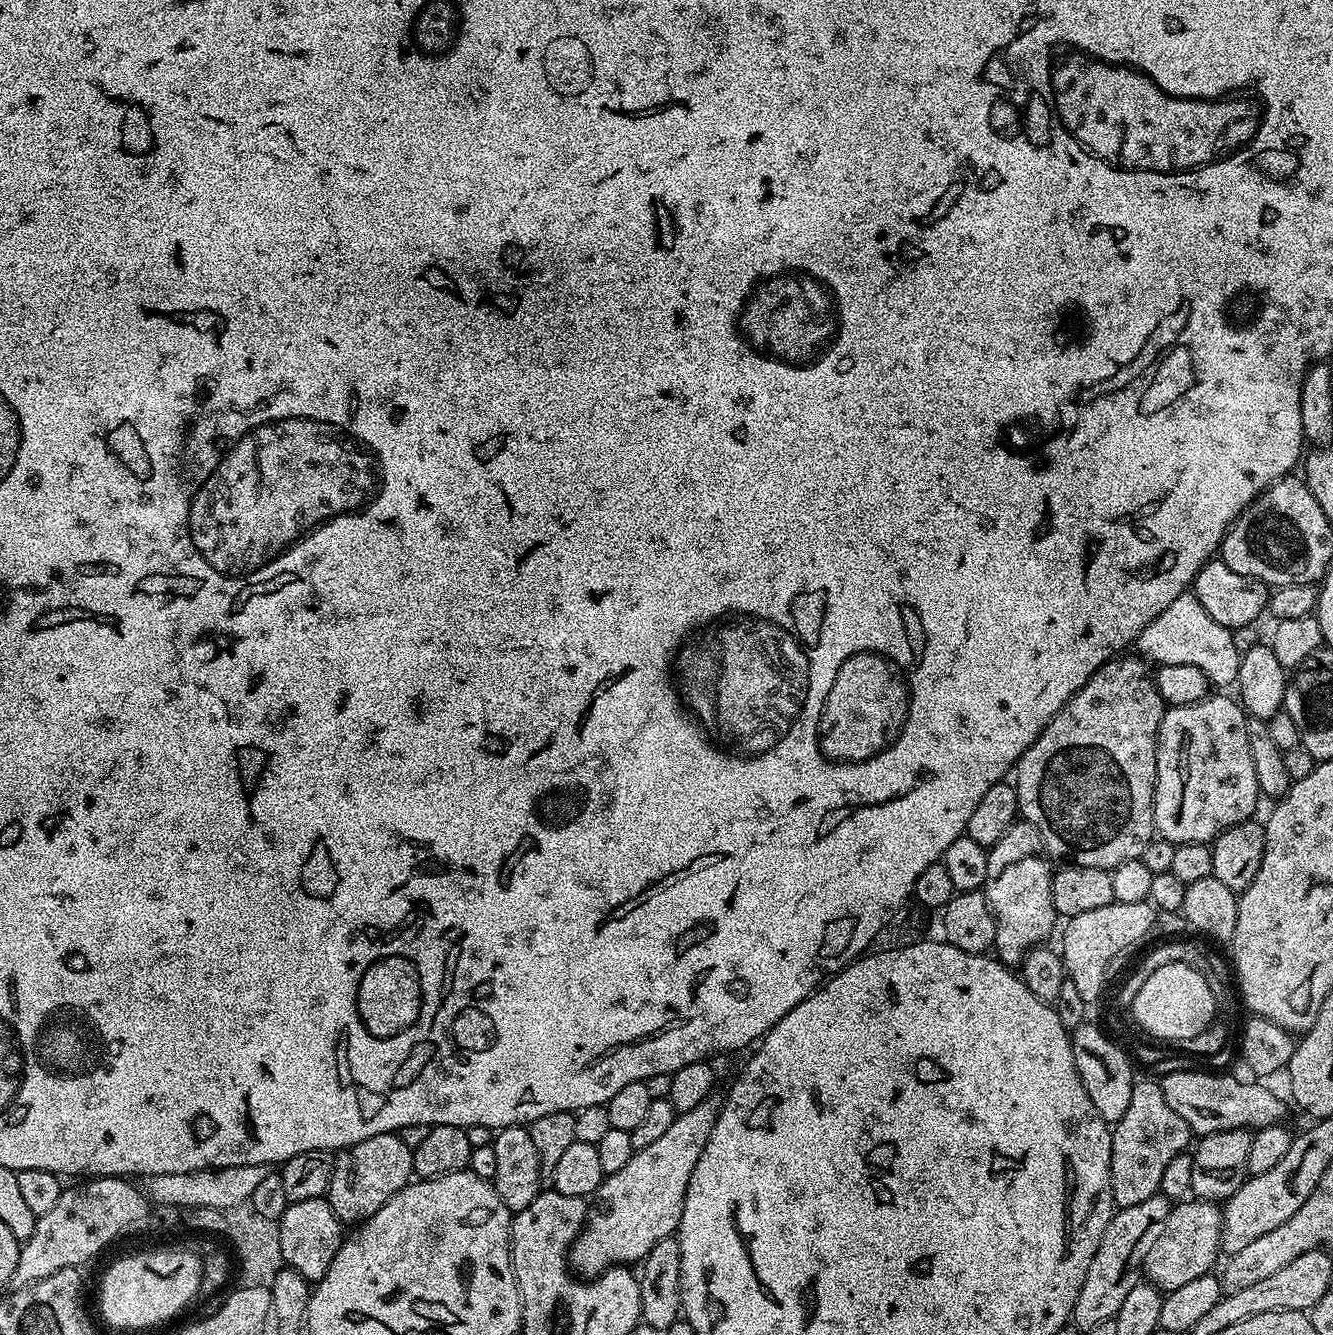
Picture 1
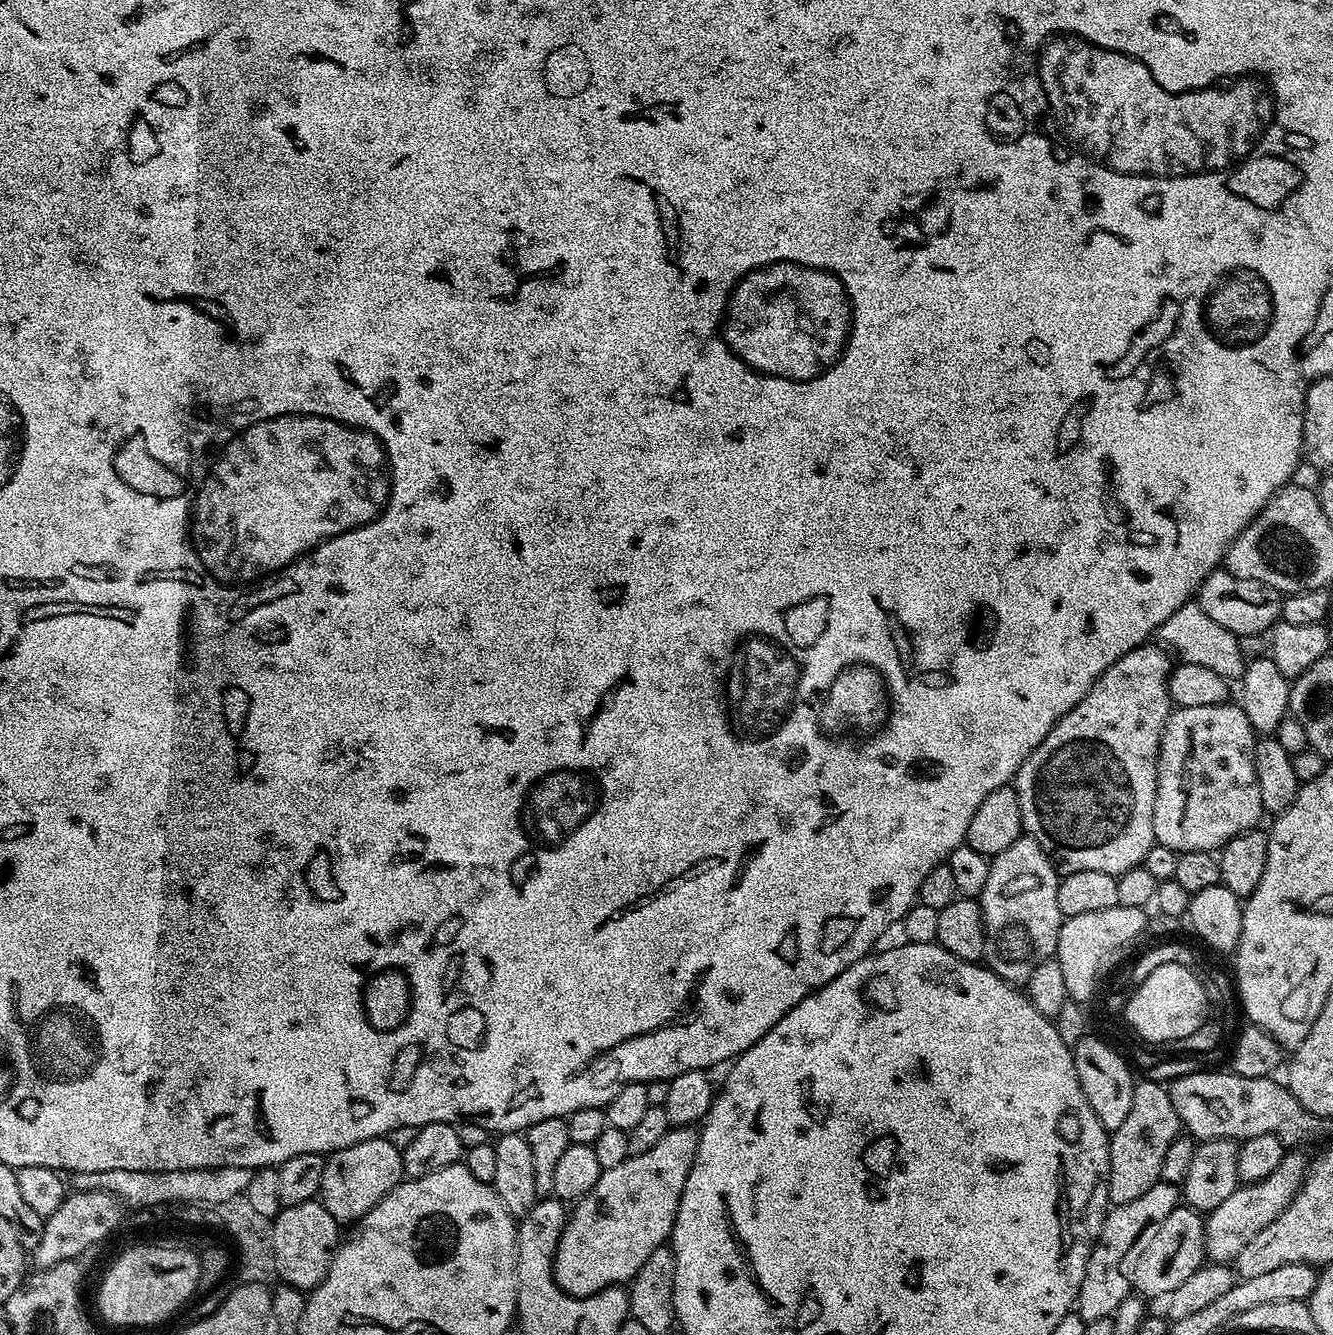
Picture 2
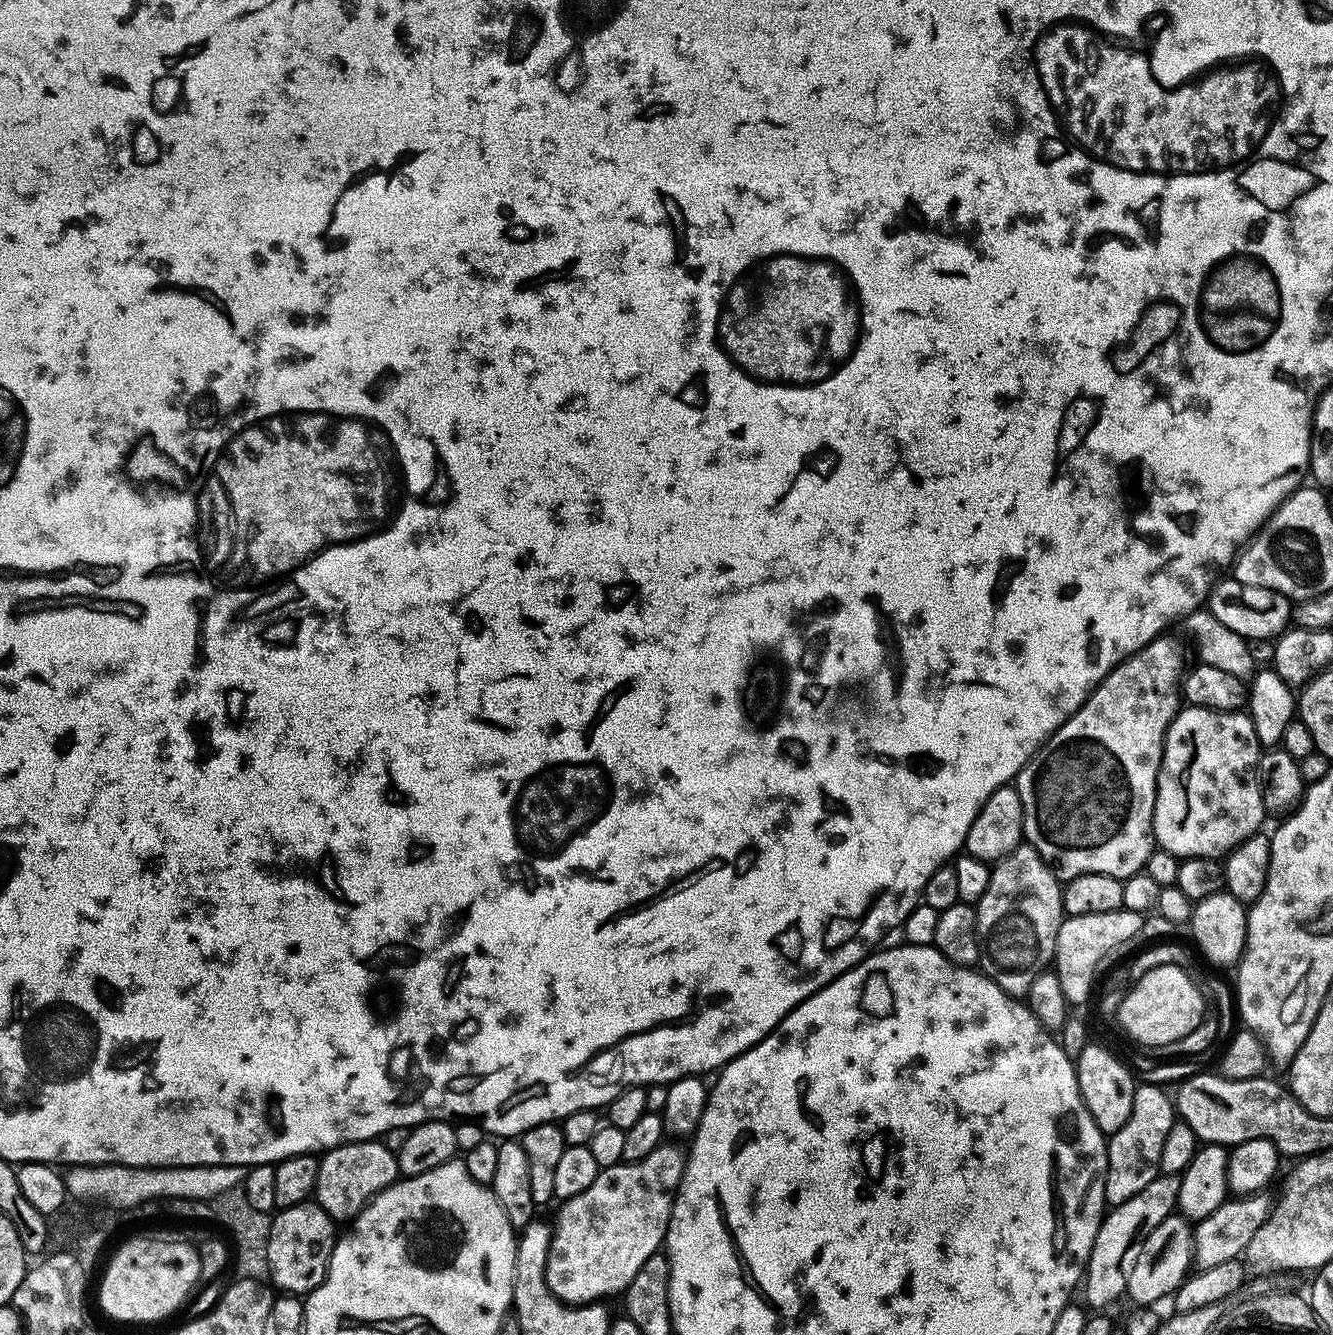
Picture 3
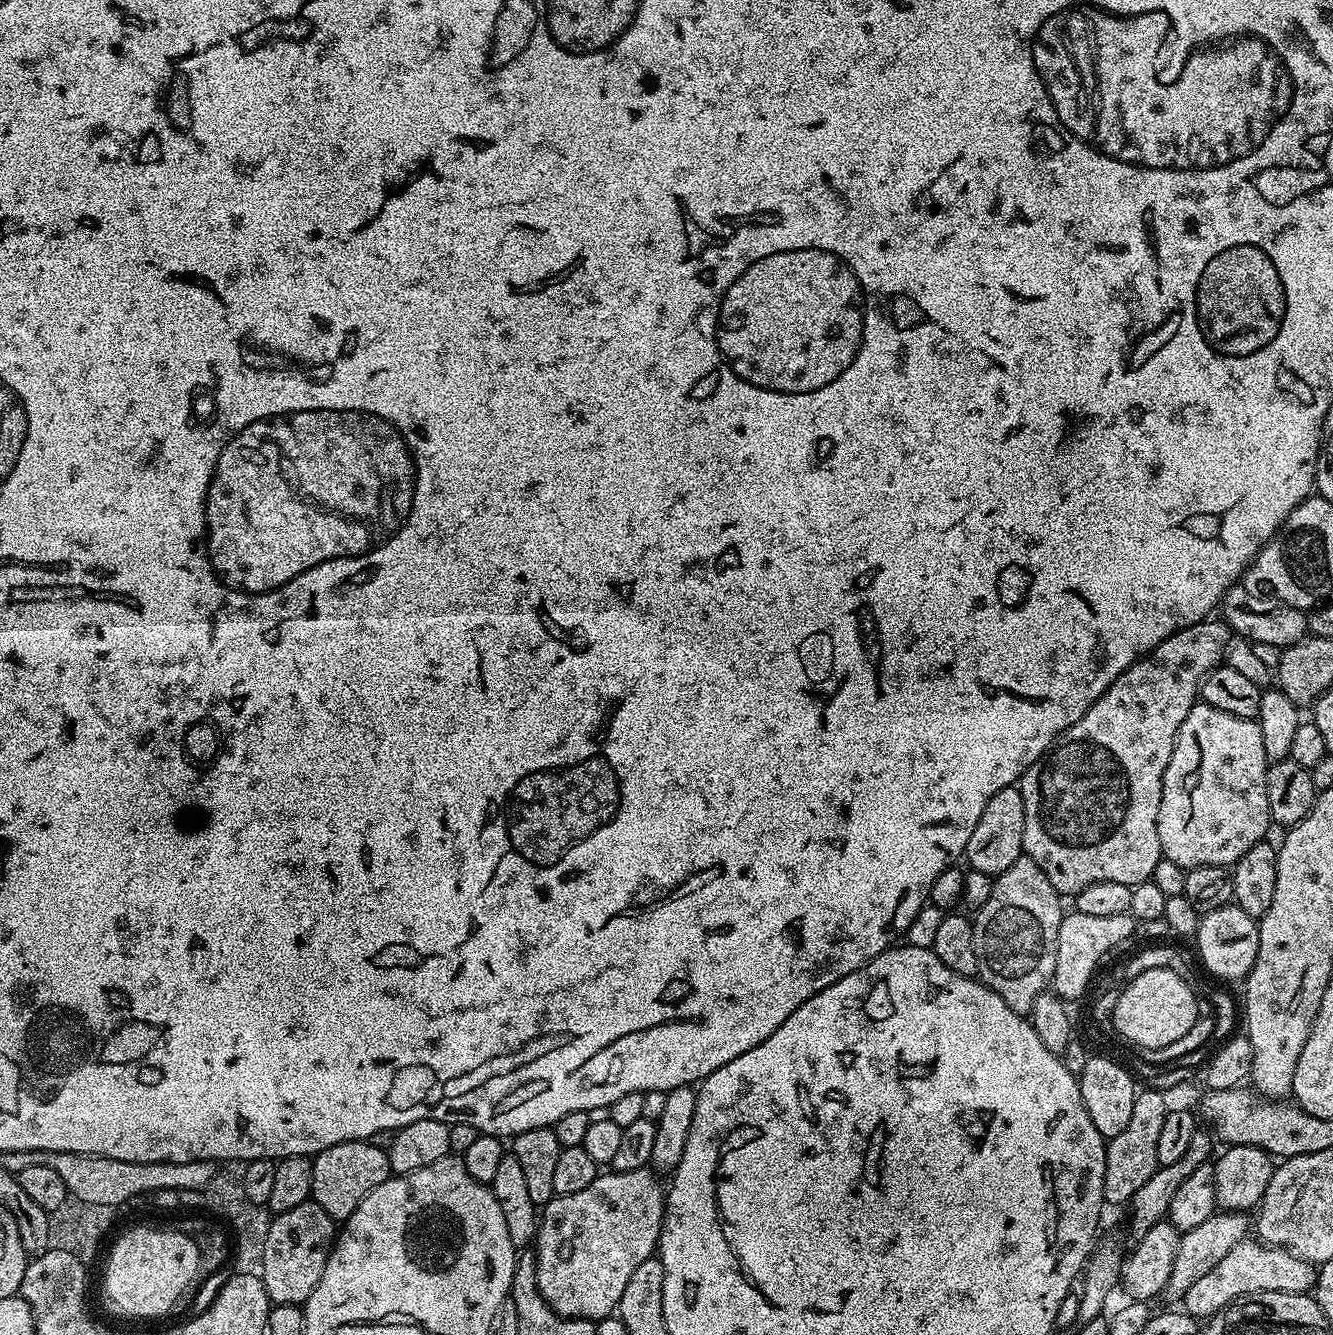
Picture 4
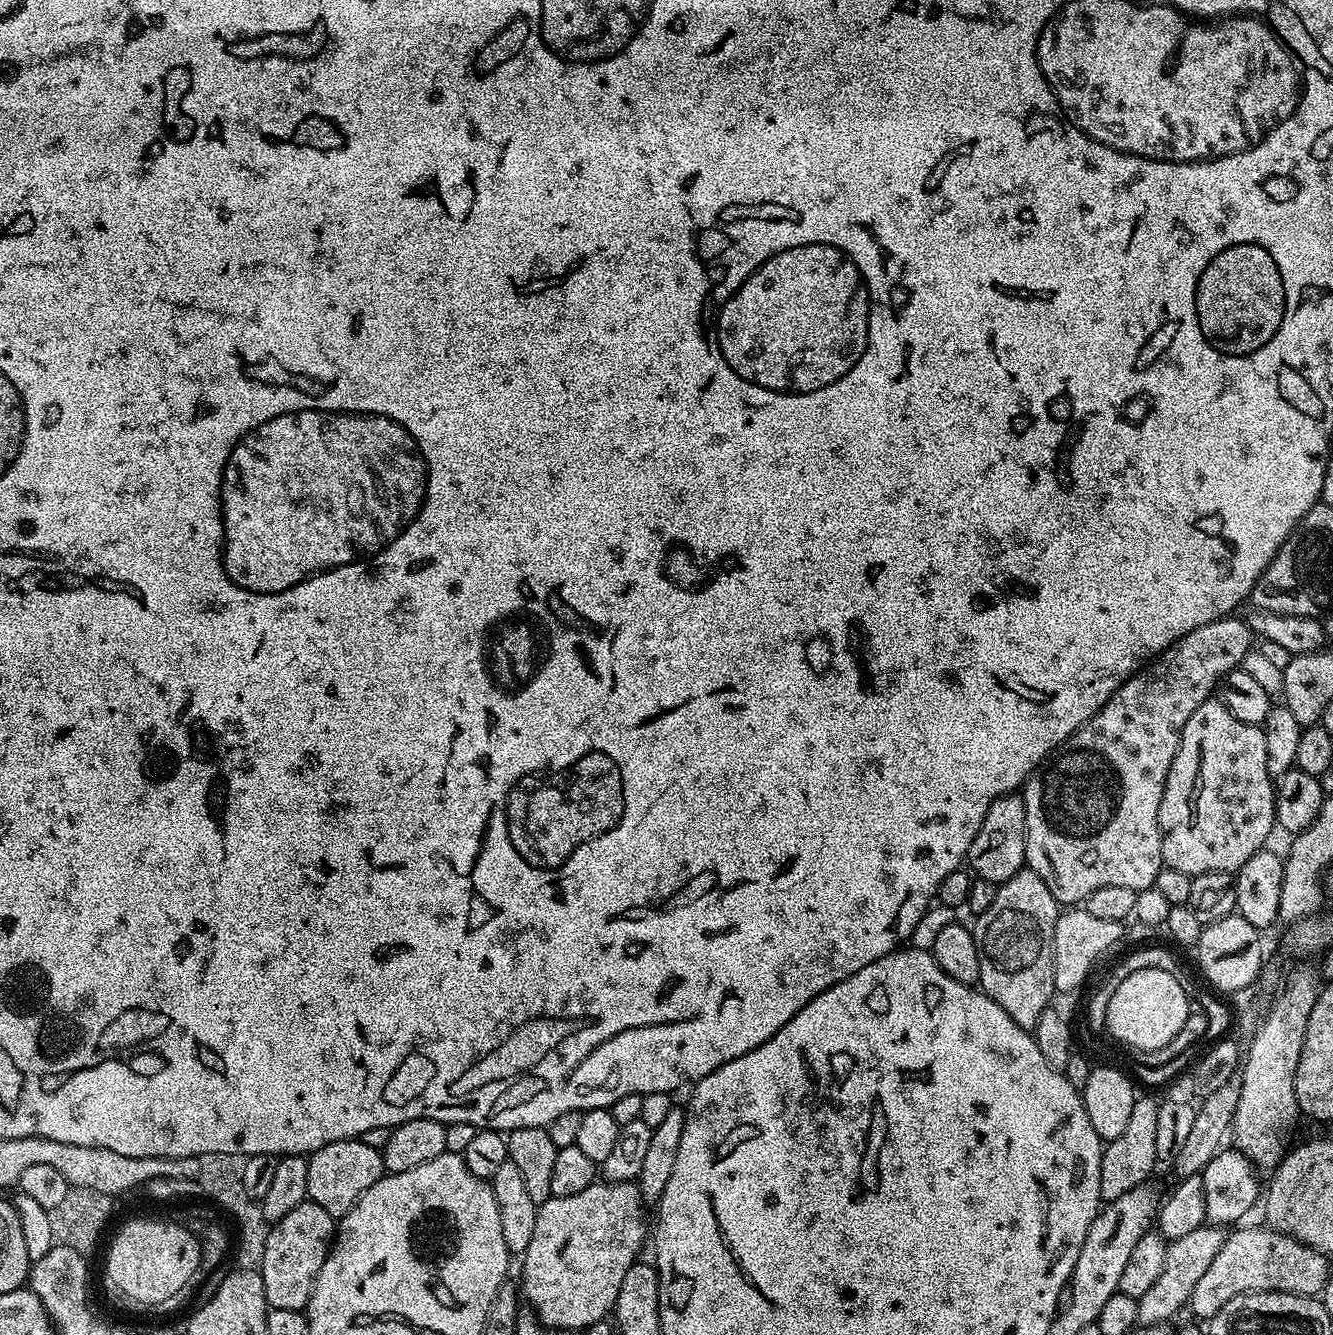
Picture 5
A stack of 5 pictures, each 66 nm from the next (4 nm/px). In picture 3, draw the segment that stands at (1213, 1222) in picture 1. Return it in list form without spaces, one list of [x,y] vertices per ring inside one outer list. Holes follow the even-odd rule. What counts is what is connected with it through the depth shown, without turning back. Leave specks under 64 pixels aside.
[[[1173,1214],[1166,1218],[1166,1222],[1160,1223],[1160,1225],[1155,1228],[1155,1230],[1150,1230],[1150,1234],[1148,1237],[1144,1239],[1142,1242],[1142,1246],[1138,1250],[1138,1258],[1134,1258],[1134,1270],[1130,1270],[1130,1278],[1128,1279],[1128,1290],[1126,1293],[1127,1299],[1132,1299],[1131,1302],[1133,1305],[1136,1306],[1156,1306],[1159,1305],[1159,1300],[1164,1300],[1173,1295],[1175,1293],[1176,1289],[1180,1287],[1181,1284],[1184,1283],[1185,1280],[1188,1279],[1190,1275],[1190,1269],[1193,1267],[1194,1261],[1192,1259],[1192,1233],[1194,1231],[1193,1225],[1189,1223],[1189,1221],[1185,1220],[1183,1216],[1179,1214]]]

